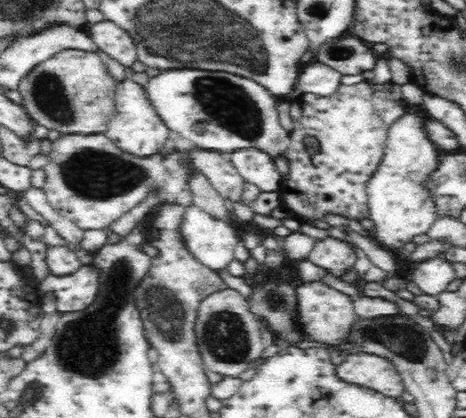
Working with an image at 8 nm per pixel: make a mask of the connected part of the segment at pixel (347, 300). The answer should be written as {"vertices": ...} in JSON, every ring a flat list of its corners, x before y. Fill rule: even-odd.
{"vertices":[[315,279,302,282,297,292,299,293,299,318,301,324,305,324,305,328,308,328,308,333,321,343,328,345,342,343,344,336,349,334,354,322,359,318,355,311,354,298]]}

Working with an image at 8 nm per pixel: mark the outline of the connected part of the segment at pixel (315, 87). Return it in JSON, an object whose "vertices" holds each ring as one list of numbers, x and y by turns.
{"vertices":[[311,60,298,78,298,90,318,94,318,96,328,96,340,88,340,76,342,74,338,70,326,66,318,60]]}

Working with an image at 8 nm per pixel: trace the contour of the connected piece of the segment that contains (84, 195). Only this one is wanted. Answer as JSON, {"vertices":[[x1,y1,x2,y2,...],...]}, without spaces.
{"vertices":[[105,133,82,136,82,134,62,136,51,142,52,151,49,153,45,170,46,184,43,190,48,196,49,203,80,230,100,230,110,226,114,220,118,220,131,208,140,204,154,188,161,190,161,197,177,205,190,206,193,204,190,192,186,188,186,169,178,160,178,153,174,152,162,158,162,154,154,157,138,158,124,153,112,144]]}

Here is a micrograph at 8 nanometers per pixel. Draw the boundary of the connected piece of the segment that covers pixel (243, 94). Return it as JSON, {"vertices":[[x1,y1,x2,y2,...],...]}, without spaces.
{"vertices":[[170,70,142,86,160,119,197,148,215,153,261,148,273,157,286,154,290,134,278,124,278,110,270,92,248,78,228,71]]}

